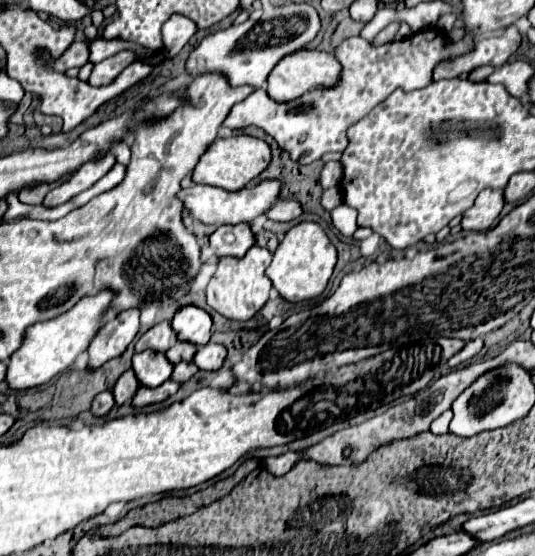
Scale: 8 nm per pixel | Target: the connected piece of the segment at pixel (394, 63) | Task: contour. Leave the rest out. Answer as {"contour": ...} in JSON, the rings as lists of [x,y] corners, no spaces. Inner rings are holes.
{"contour":[[[431,27],[419,33],[413,33],[405,39],[391,41],[385,45],[371,45],[361,37],[349,37],[335,49],[335,59],[341,63],[341,75],[337,85],[309,89],[301,97],[277,103],[265,89],[255,89],[245,101],[237,103],[227,115],[225,123],[231,129],[241,127],[261,127],[267,131],[281,149],[285,149],[297,163],[313,163],[329,151],[345,151],[349,145],[347,129],[371,113],[381,101],[385,101],[397,87],[411,91],[427,87],[433,83],[433,71],[439,63],[451,61],[459,55],[473,51],[475,41],[463,39],[463,49],[453,49],[453,43],[447,41],[445,31]]]}

